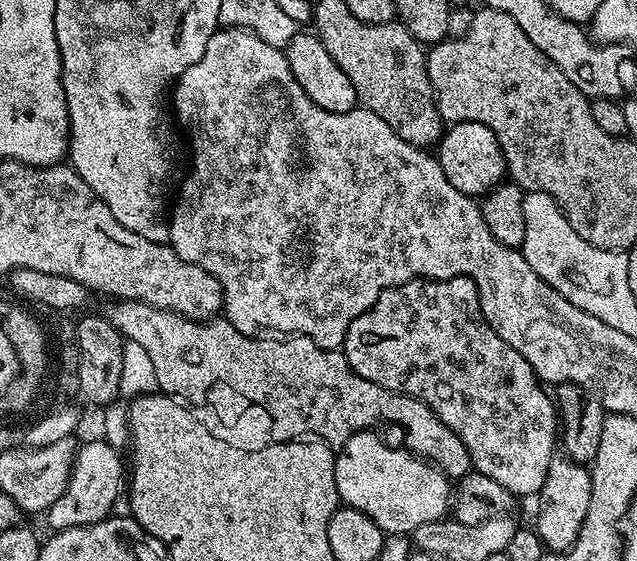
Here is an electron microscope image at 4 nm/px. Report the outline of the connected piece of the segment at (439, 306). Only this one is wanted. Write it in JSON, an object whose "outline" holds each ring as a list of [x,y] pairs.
{"outline":[[[470,278],[421,279],[384,289],[372,306],[350,323],[342,351],[352,370],[362,375],[362,379],[426,403],[466,443],[475,472],[494,479],[494,483],[502,483],[517,498],[535,498],[539,494],[558,449],[556,402],[549,390],[548,393],[544,390],[547,388],[530,363],[488,326],[480,310],[476,284]]]}

